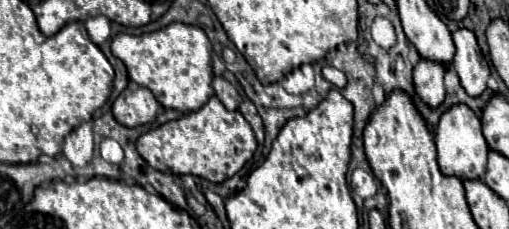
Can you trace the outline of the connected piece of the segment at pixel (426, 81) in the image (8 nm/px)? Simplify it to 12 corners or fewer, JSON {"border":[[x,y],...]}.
{"border":[[420,60],[414,90],[424,104],[444,102],[444,68]]}

